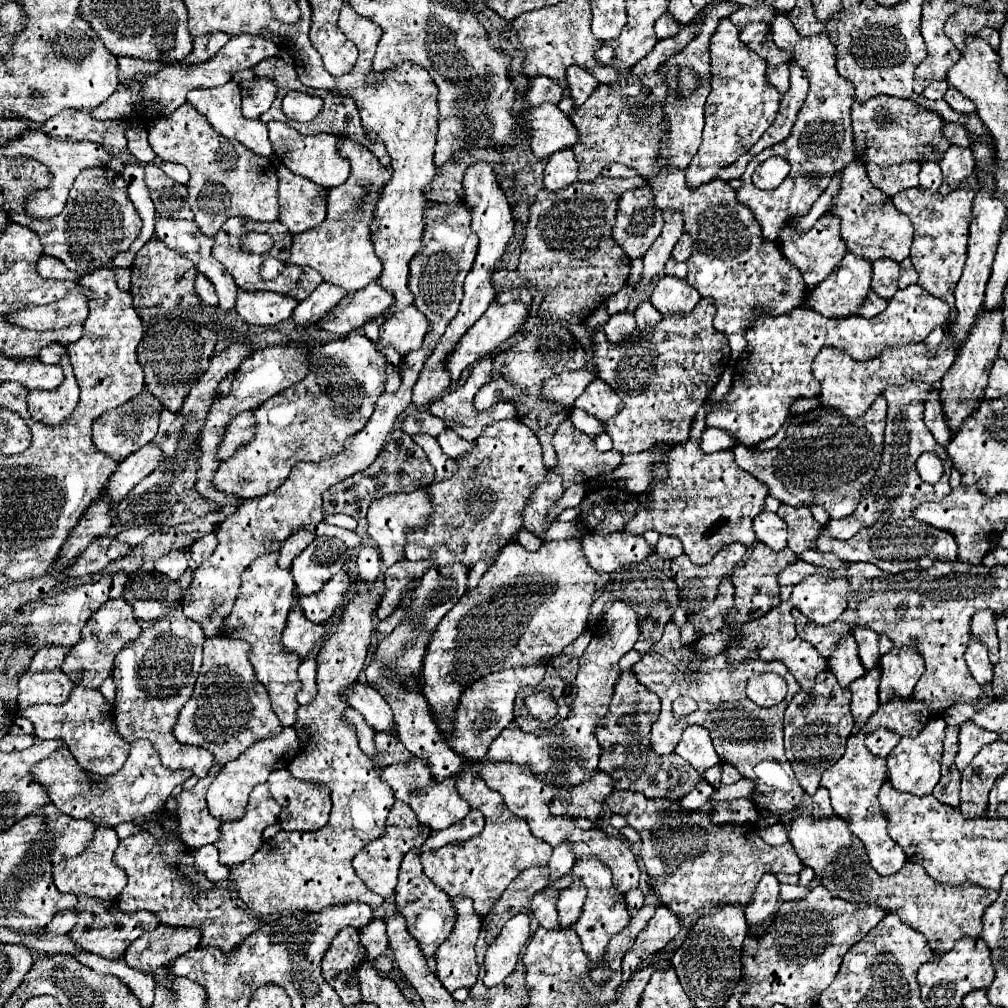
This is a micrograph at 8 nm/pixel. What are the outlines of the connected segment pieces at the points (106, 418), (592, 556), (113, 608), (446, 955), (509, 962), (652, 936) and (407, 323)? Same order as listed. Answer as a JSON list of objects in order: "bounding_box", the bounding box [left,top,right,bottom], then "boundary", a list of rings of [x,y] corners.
[{"bounding_box":[93,390,163,462],"boundary":[[[143,390],[139,396],[135,396],[133,400],[129,400],[127,404],[119,406],[119,408],[107,410],[105,414],[101,414],[93,422],[93,444],[95,444],[95,448],[99,452],[111,456],[115,462],[125,460],[129,454],[137,452],[139,448],[143,448],[145,444],[149,444],[155,438],[161,410],[163,410],[161,402],[149,390]]]},{"bounding_box":[581,532,655,572],"boundary":[[[587,532],[581,538],[581,550],[593,570],[615,572],[645,562],[655,548],[649,546],[641,534],[615,532],[603,536]]]},{"bounding_box":[61,598,141,688],"boundary":[[[117,598],[117,600],[107,600],[101,610],[97,610],[91,618],[89,624],[85,624],[83,628],[83,638],[79,640],[79,644],[75,644],[71,648],[71,652],[67,654],[67,658],[63,660],[61,670],[71,678],[73,684],[77,686],[85,686],[85,688],[99,688],[101,682],[109,676],[109,672],[113,670],[113,660],[119,654],[121,648],[127,646],[127,642],[135,640],[141,634],[141,626],[133,616],[133,608],[129,608],[129,604],[125,604],[125,600]]]},{"bounding_box":[435,898,481,992],"boundary":[[[453,898],[453,904],[457,908],[457,926],[453,928],[451,936],[441,944],[437,950],[435,962],[437,962],[437,978],[447,988],[447,992],[453,992],[457,988],[471,988],[477,980],[477,962],[475,962],[475,942],[481,930],[481,916],[473,910],[473,902],[469,898]]]},{"bounding_box":[485,914,529,987],"boundary":[[[515,914],[507,924],[501,928],[495,942],[485,952],[485,978],[487,987],[499,984],[507,974],[515,970],[519,960],[521,948],[529,940],[529,916]]]},{"bounding_box":[623,906,679,980],"boundary":[[[659,906],[655,916],[647,922],[643,932],[637,936],[633,948],[623,956],[623,980],[629,980],[633,970],[645,962],[651,954],[663,950],[669,940],[679,932],[677,914],[669,912],[665,906]]]},{"bounding_box":[379,304,429,356],"boundary":[[[411,304],[383,320],[383,324],[379,326],[379,338],[381,338],[379,350],[383,346],[395,346],[399,354],[405,356],[407,352],[421,348],[423,338],[427,334],[427,326],[429,322],[423,316],[423,312],[419,312],[417,306]]]}]

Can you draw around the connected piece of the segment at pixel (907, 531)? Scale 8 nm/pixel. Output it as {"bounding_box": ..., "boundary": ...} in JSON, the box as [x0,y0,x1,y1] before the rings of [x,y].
{"bounding_box":[815,518,957,574],"boundary":[[[915,518],[877,522],[869,528],[863,528],[861,532],[857,532],[857,536],[853,536],[849,540],[837,540],[827,532],[827,528],[821,528],[819,536],[815,540],[815,546],[821,552],[837,554],[845,562],[871,562],[889,574],[897,574],[897,572],[905,572],[905,570],[925,570],[935,560],[943,560],[943,562],[957,560],[955,536],[951,536],[951,532],[947,532],[947,530],[929,526]]]}

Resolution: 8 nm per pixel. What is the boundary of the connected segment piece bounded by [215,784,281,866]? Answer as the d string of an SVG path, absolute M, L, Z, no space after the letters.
M259 784L255 788L255 792L251 792L249 796L249 804L247 804L247 812L241 820L233 820L233 822L225 822L221 826L221 840L217 840L217 850L219 850L219 862L225 866L231 864L241 864L245 860L249 860L249 856L253 856L253 852L257 852L257 848L261 848L261 834L267 826L275 824L279 818L279 804L277 800L273 800L267 784Z

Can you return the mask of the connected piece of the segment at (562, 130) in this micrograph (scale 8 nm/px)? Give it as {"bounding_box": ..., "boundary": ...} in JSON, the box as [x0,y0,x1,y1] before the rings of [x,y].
{"bounding_box":[523,104,579,158],"boundary":[[[555,104],[529,108],[523,114],[531,134],[531,150],[537,158],[551,158],[559,150],[573,148],[579,142],[579,130]]]}

